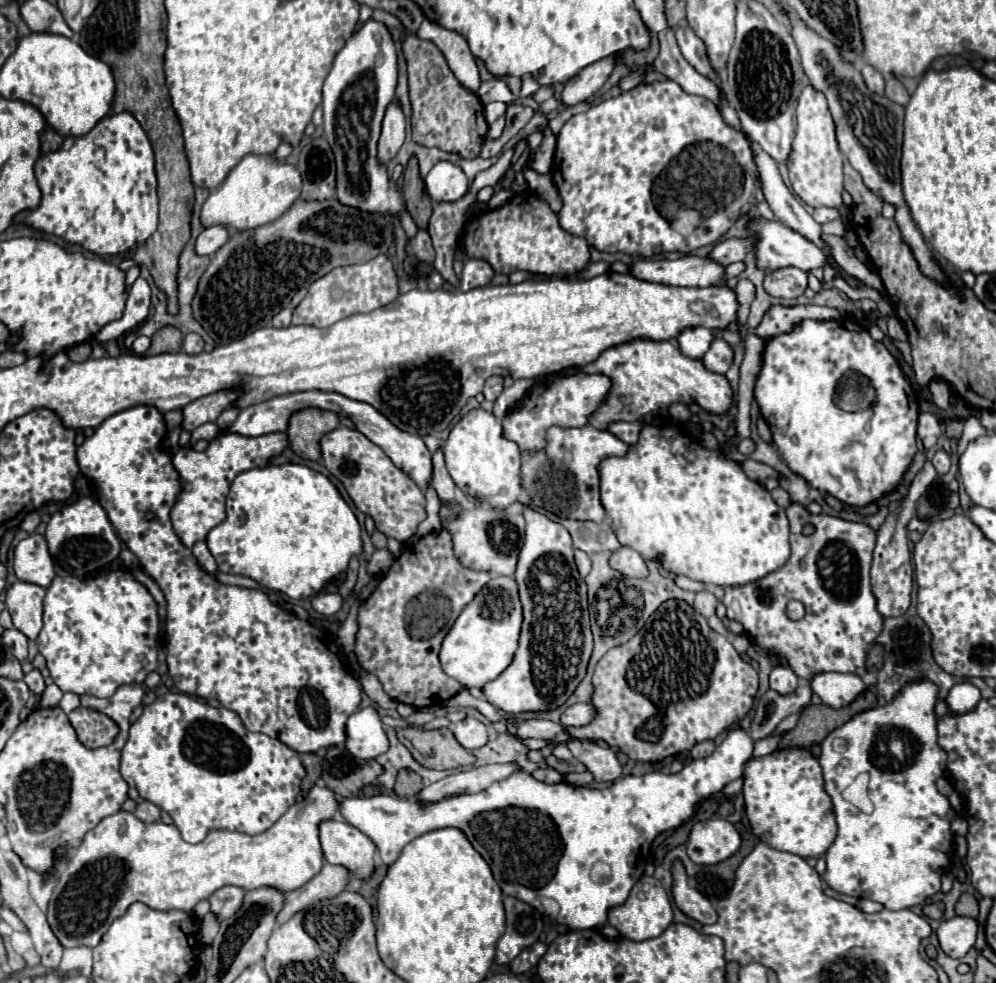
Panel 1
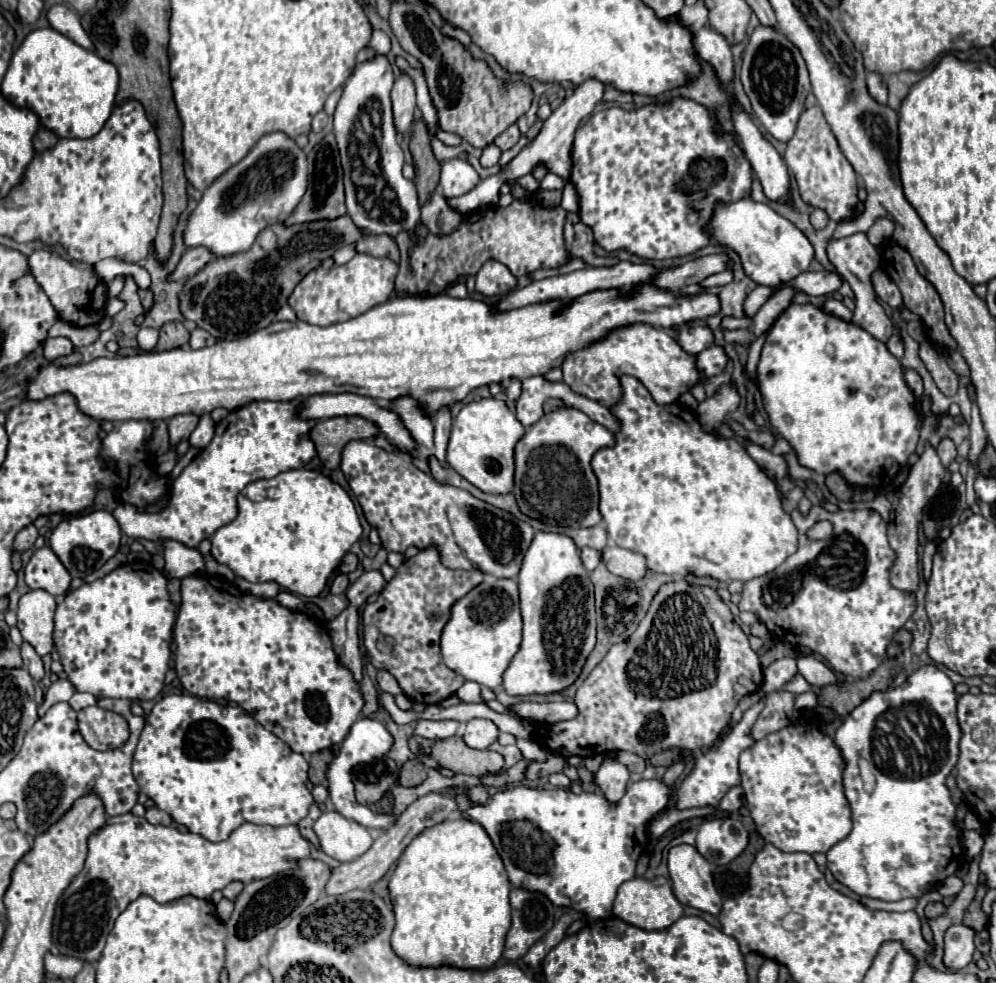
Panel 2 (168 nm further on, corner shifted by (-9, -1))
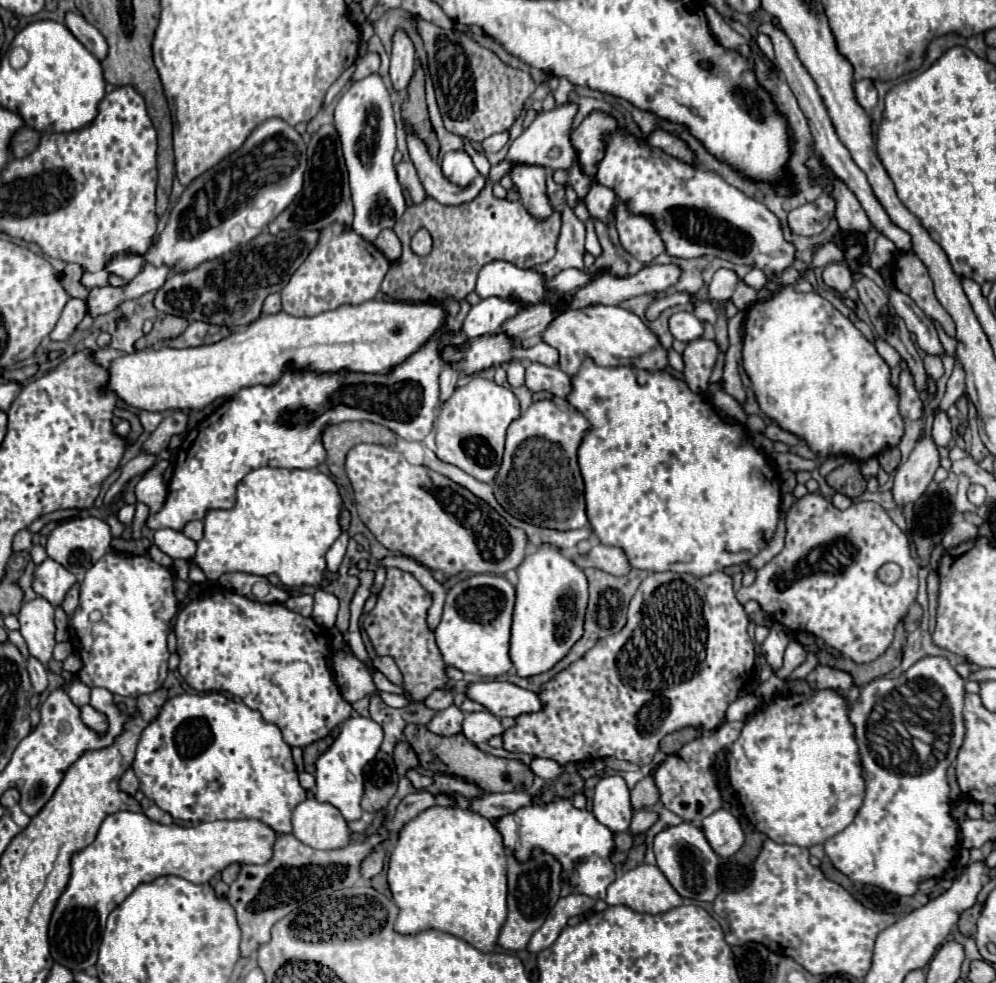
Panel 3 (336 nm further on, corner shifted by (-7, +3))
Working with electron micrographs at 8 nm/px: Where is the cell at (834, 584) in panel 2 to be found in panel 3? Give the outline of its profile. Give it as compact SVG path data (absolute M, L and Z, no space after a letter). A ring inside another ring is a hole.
M808 493L798 499L786 515L786 545L766 563L750 587L742 587L736 593L740 603L758 601L760 607L770 613L780 625L792 633L808 633L820 639L826 647L840 651L844 657L858 665L878 659L894 639L896 625L908 613L908 607L918 595L918 563L910 555L910 543L906 533L888 517L888 513L872 501L852 503L846 511L836 509L818 493ZM884 563L898 563L902 577L894 585L886 585L878 579L878 569Z

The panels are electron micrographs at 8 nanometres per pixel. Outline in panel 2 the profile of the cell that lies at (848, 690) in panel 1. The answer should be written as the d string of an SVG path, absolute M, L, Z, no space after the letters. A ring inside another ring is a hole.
M812 655L798 657L796 663L798 663L798 673L814 687L824 687L828 683L838 681L838 677L832 673L832 669L826 663L820 659L814 659Z

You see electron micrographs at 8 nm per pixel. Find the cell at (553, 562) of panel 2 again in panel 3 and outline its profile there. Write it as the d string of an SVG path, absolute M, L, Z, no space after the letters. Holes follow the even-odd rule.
M550 543L532 549L518 567L510 659L518 677L534 677L562 661L584 635L588 581L580 567Z

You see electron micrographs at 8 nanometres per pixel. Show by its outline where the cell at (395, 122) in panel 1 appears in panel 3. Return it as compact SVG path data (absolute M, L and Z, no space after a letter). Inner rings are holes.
M396 31L394 47L390 55L390 79L394 89L406 89L414 75L414 47L406 33Z

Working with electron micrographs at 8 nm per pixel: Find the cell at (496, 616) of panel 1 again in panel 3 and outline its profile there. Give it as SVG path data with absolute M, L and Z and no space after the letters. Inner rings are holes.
M472 575L456 583L444 603L442 621L436 627L436 643L446 665L478 677L502 677L512 669L508 657L514 607L514 585L502 575Z

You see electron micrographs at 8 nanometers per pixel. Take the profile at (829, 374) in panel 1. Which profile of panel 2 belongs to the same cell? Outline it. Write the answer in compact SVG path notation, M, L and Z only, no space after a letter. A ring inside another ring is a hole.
M790 303L768 329L758 361L758 389L772 427L794 447L800 465L824 475L838 471L852 485L886 487L918 445L916 399L904 381L900 361L868 331L812 303Z

